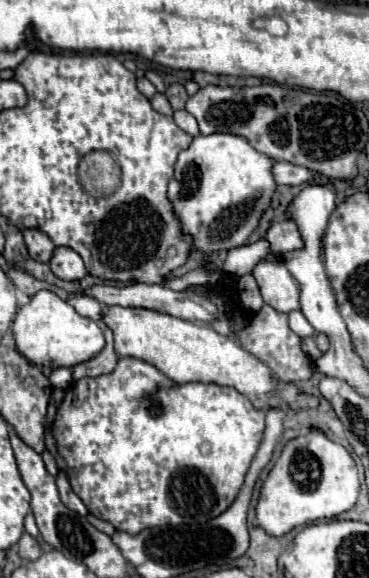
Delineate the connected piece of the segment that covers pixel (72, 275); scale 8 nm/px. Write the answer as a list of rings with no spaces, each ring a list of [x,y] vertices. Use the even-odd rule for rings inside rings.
[[[65,246],[55,248],[55,252],[49,260],[49,266],[51,266],[53,274],[63,280],[81,280],[87,274],[81,256],[75,250],[65,248]]]

